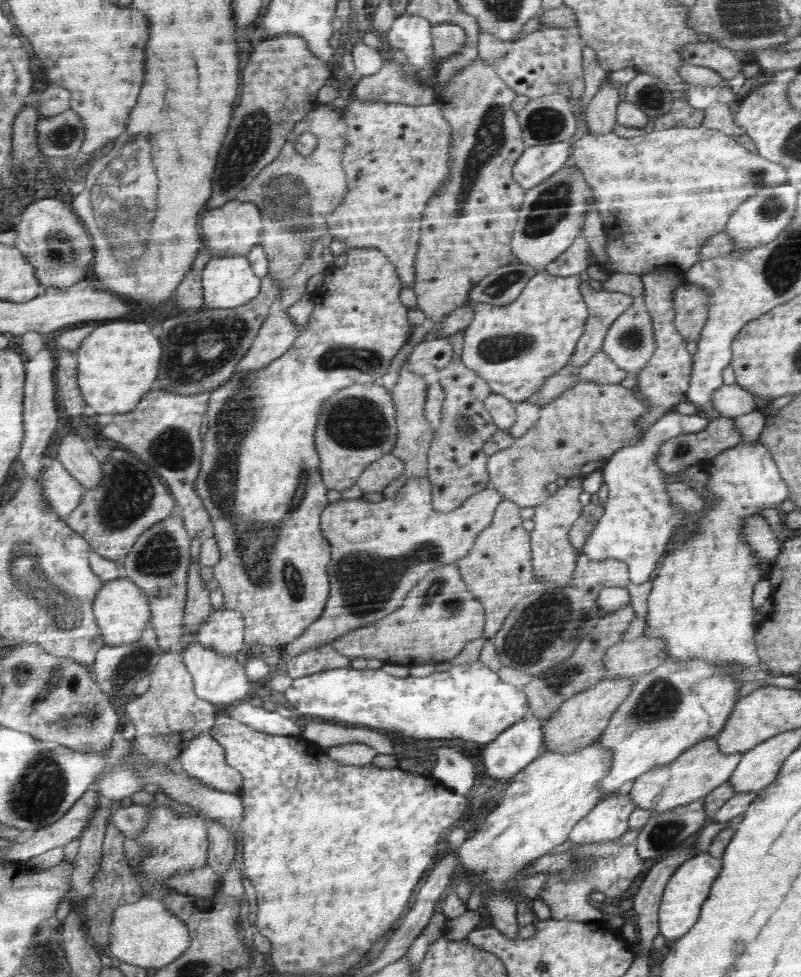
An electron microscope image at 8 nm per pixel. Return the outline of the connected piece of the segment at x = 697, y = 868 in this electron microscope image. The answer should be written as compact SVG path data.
M708 852L698 853L673 873L660 906L660 933L669 944L688 934L697 923L701 916L701 907L704 906L710 895L710 888L723 867L724 862L718 857L710 856Z

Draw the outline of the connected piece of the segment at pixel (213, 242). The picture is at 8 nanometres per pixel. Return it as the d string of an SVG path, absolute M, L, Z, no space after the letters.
M234 200L214 212L204 214L202 222L202 236L205 242L210 245L214 256L227 257L236 255L247 255L258 244L260 232L262 232L262 219L260 218L261 210L250 202L241 202Z

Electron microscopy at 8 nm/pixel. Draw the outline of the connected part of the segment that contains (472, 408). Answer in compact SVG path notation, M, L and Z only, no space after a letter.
M464 330L448 336L448 340L453 344L452 358L437 372L439 383L445 392L441 424L434 431L434 439L427 458L427 477L433 487L433 508L445 513L461 507L466 499L490 486L488 454L484 451L484 446L494 434L497 434L498 429L490 412L484 406L489 395L495 393L493 387L461 360L465 344Z

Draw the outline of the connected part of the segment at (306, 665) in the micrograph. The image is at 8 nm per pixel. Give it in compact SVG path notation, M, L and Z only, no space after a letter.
M328 644L296 656L282 665L282 671L294 680L335 668L348 668L350 662L350 658L339 654Z

